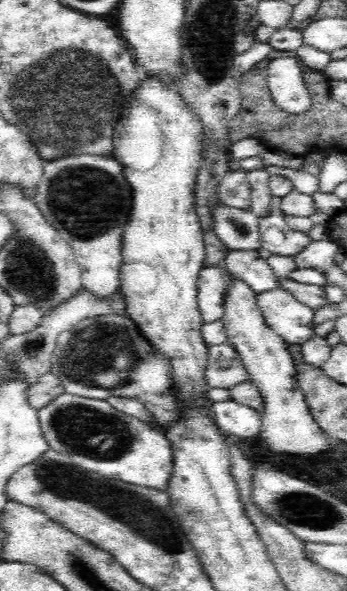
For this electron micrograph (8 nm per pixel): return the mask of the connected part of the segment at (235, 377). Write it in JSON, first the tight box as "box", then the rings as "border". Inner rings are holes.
{"box":[207,342,248,390],"border":[[[229,342],[211,345],[207,381],[212,388],[229,390],[248,380],[248,373],[239,362],[240,354]]]}

